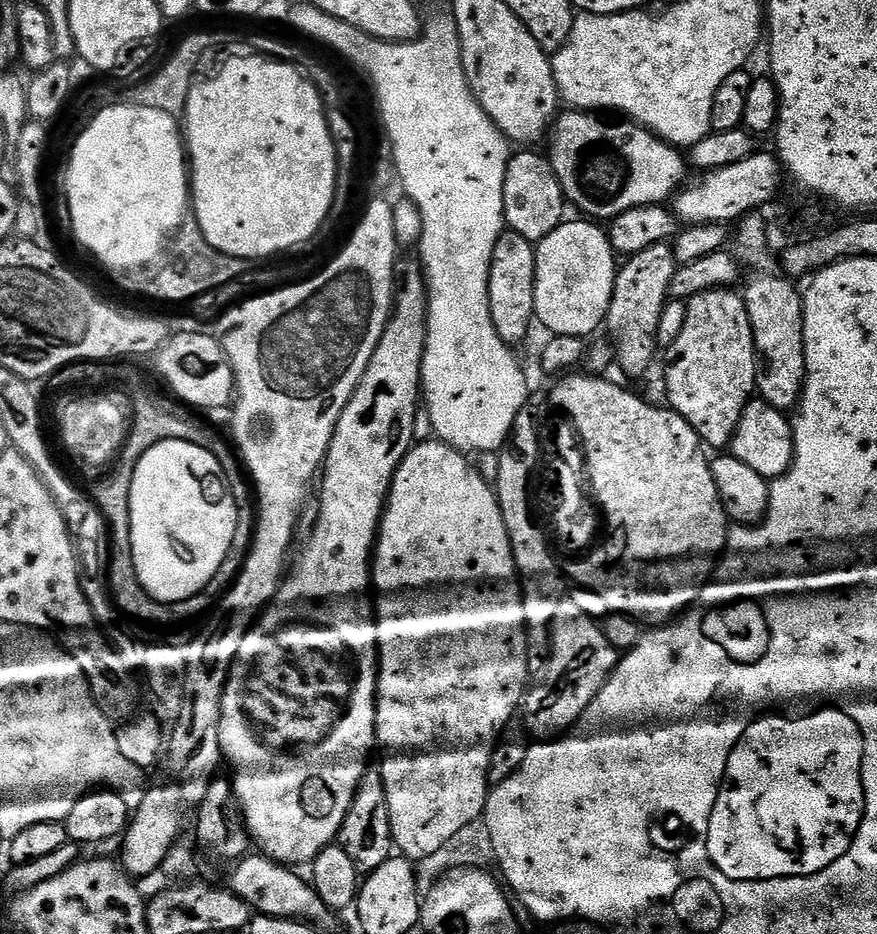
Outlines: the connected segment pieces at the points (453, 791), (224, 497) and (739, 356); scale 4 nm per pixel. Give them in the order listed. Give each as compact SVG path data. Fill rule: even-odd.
M428 438L428 441L426 441L425 444L419 444L420 443L417 443L415 446L409 448L403 460L400 461L400 465L396 467L396 472L392 475L391 487L388 489L386 499L386 507L379 520L379 531L375 536L374 555L370 560L370 584L374 589L374 592L376 588L377 594L380 595L376 600L376 616L374 612L374 623L376 626L376 642L374 648L378 653L378 667L376 668L376 683L374 685L374 691L376 691L376 740L382 747L384 747L384 757L380 760L380 771L378 771L378 777L384 787L385 806L388 807L391 839L394 841L395 847L399 849L407 859L413 862L419 862L422 857L434 854L434 850L438 850L438 846L442 846L442 842L446 842L452 838L454 834L462 828L462 826L466 826L467 823L481 819L484 811L484 802L490 791L488 782L488 763L492 757L492 749L497 743L498 734L503 732L509 721L515 717L512 716L515 712L517 715L517 705L515 708L512 703L514 703L515 700L517 703L518 694L525 691L526 685L529 683L528 671L530 671L526 636L525 633L521 631L521 629L524 628L524 602L522 599L521 589L518 587L516 563L514 562L512 547L510 546L510 538L506 534L506 524L502 518L500 504L496 501L496 493L493 485L489 483L489 481L487 484L487 482L484 481L470 465L468 465L469 457L465 455L465 453L459 452L456 448L451 448L449 444L442 444L435 438Z
M163 440L154 446L143 449L139 453L140 461L136 468L131 469L132 485L130 486L130 502L128 503L129 518L129 546L131 548L133 569L136 572L137 581L148 594L159 603L172 605L174 602L182 602L191 596L200 594L211 580L212 575L218 571L220 564L230 554L228 548L232 544L232 535L236 532L236 508L232 505L232 496L228 493L228 484L224 481L224 468L220 465L218 457L212 453L211 447L203 448L194 446L185 440Z
M711 288L702 294L693 296L691 300L687 301L687 306L688 313L686 314L686 322L682 326L682 334L678 334L676 341L673 344L667 345L666 348L666 352L668 352L668 365L664 368L664 392L668 395L666 404L667 407L678 413L679 416L686 418L686 422L690 422L690 426L698 433L701 441L709 449L720 448L716 450L724 450L729 447L732 435L736 432L736 426L744 413L744 408L748 405L749 400L753 399L756 392L756 343L754 342L752 327L748 321L748 307L744 304L743 295L732 288Z

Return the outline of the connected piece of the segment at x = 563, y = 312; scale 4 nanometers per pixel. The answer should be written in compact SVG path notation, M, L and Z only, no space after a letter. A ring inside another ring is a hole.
M584 218L561 222L554 231L546 234L535 245L536 281L534 282L535 319L544 328L549 328L552 336L578 336L588 338L596 327L608 319L610 298L614 294L614 282L618 271L618 257L612 251L607 231L599 223Z

